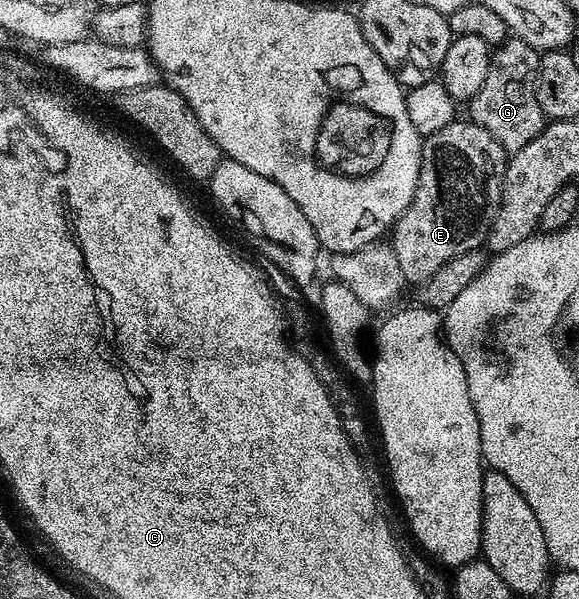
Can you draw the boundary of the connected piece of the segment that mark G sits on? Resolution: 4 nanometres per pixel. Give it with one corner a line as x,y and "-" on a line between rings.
510,36
490,56
487,79
483,79
483,87
479,87
472,101
468,102
472,124
488,131
491,139
495,139
506,154
512,155
527,147
527,143
531,143
531,139
538,137
546,127
547,118
537,98
540,62
540,52
528,46
523,39

